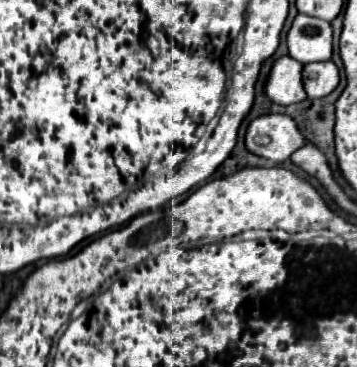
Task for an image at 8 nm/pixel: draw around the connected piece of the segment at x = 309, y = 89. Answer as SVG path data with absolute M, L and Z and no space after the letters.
M332 61L304 65L304 91L308 99L326 97L340 83L338 67Z

